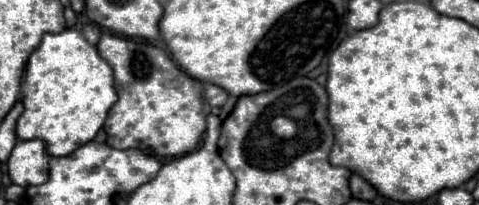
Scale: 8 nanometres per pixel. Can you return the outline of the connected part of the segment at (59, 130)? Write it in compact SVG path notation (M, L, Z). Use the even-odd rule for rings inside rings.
M77 29L43 37L39 49L27 61L21 95L25 111L17 121L17 137L41 139L52 157L71 155L75 147L89 143L103 127L109 109L117 103L113 69Z

